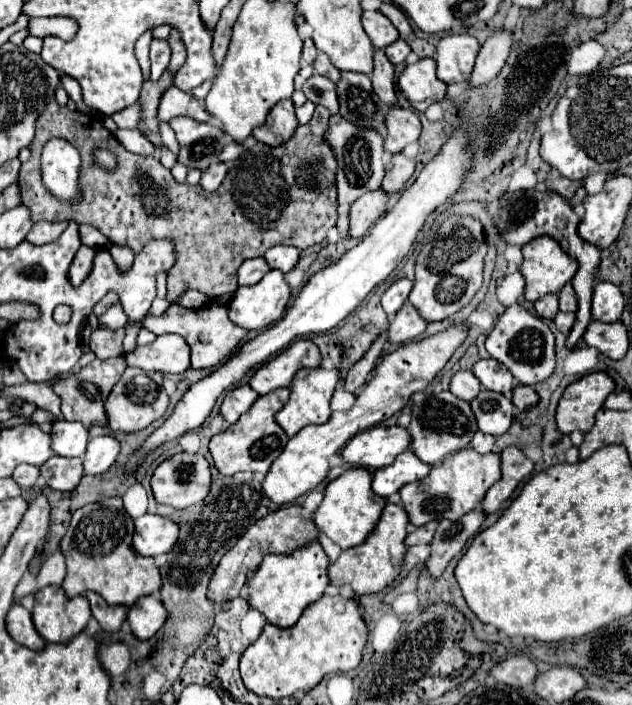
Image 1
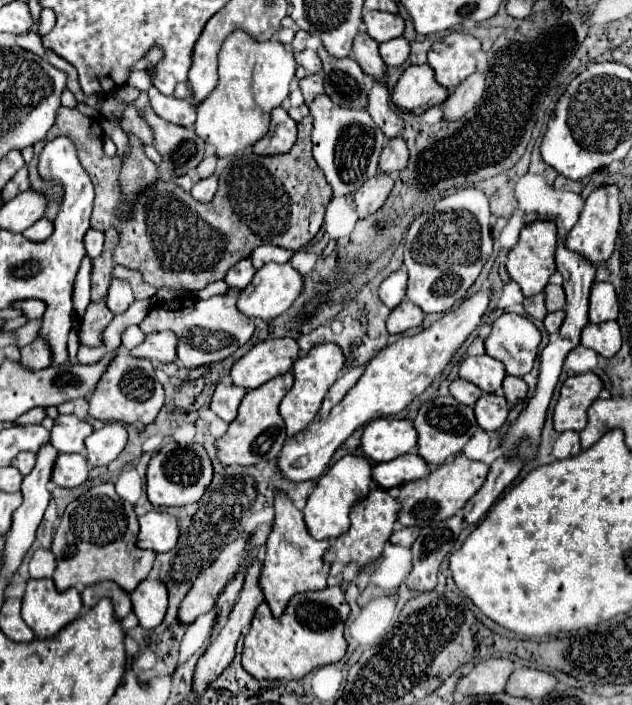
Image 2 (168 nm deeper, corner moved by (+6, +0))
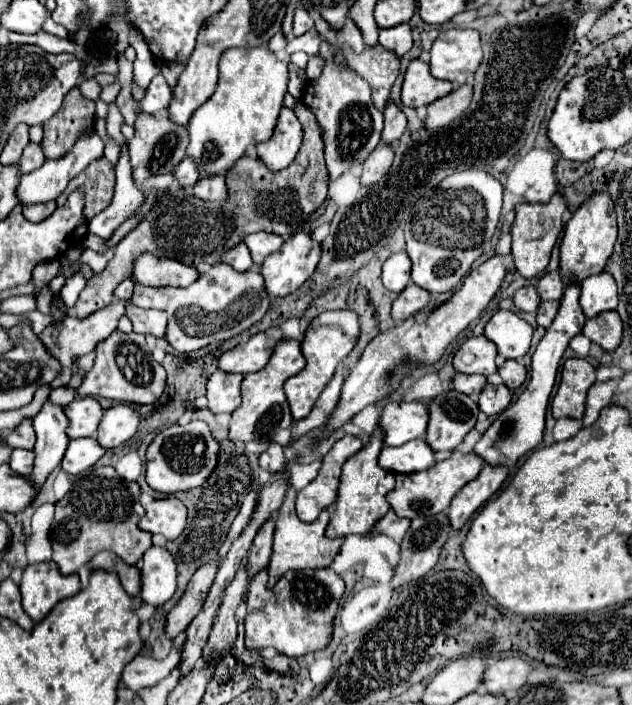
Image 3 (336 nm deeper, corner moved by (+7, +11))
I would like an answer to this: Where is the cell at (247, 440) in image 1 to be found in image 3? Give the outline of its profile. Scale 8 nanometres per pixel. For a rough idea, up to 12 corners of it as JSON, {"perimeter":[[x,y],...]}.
{"perimeter":[[282,338],[264,370],[244,376],[230,440],[270,442],[288,428],[282,384],[304,366]]}

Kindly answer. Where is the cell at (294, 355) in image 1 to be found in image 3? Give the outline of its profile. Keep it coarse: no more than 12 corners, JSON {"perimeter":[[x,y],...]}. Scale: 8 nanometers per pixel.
{"perimeter":[[278,327],[258,332],[218,358],[224,372],[250,374],[268,364]]}

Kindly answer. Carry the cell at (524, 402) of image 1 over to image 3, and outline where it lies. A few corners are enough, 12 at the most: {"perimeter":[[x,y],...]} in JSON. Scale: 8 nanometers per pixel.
{"perimeter":[[506,360],[498,368],[510,390],[520,388],[528,376],[518,360]]}

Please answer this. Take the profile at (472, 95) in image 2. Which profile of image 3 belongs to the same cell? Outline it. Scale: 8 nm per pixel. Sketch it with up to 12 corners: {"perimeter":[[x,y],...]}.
{"perimeter":[[472,84],[428,104],[424,128],[448,126],[468,108]]}

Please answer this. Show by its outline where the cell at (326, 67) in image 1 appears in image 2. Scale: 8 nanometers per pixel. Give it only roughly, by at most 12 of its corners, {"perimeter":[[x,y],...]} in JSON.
{"perimeter":[[305,49],[295,59],[307,73],[321,73],[317,51]]}

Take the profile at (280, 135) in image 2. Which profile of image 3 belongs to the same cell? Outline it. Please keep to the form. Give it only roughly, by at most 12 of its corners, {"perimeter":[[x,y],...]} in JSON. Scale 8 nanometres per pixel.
{"perimeter":[[282,108],[274,136],[258,144],[258,158],[272,172],[292,164],[302,126]]}

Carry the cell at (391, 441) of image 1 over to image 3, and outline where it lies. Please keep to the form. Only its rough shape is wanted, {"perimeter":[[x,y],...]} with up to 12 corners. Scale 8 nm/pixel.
{"perimeter":[[388,402],[380,418],[384,444],[424,438],[428,406]]}

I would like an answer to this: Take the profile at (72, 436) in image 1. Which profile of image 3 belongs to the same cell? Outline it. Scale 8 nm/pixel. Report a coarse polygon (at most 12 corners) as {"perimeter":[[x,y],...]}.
{"perimeter":[[76,396],[64,410],[70,438],[94,438],[104,414],[96,398]]}

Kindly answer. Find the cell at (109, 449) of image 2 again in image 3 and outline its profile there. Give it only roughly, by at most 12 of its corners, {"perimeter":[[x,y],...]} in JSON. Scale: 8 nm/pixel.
{"perimeter":[[130,404],[104,412],[96,440],[116,448],[136,434],[140,414]]}

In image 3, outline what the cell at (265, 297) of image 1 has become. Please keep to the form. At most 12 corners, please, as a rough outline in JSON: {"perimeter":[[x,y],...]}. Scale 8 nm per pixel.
{"perimeter":[[296,232],[260,268],[272,296],[312,276],[322,246]]}

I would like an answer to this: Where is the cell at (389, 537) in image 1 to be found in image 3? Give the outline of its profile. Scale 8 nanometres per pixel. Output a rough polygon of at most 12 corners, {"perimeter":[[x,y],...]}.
{"perimeter":[[376,426],[342,466],[328,538],[368,534],[390,504]]}

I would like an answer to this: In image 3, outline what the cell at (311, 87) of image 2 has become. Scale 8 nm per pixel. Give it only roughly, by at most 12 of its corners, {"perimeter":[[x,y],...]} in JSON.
{"perimeter":[[320,54],[312,56],[306,74],[316,80],[324,68],[324,58]]}

